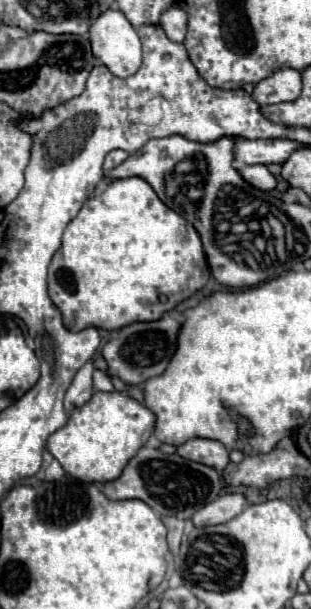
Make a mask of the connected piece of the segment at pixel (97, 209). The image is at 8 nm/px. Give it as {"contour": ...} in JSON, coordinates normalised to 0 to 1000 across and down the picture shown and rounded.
{"contour":[[[395,292],[325,305],[203,381],[203,401],[158,433],[158,486],[228,545],[273,539],[389,542],[428,529],[492,529],[621,486],[672,460],[672,433],[621,368],[537,342],[460,292]]]}

